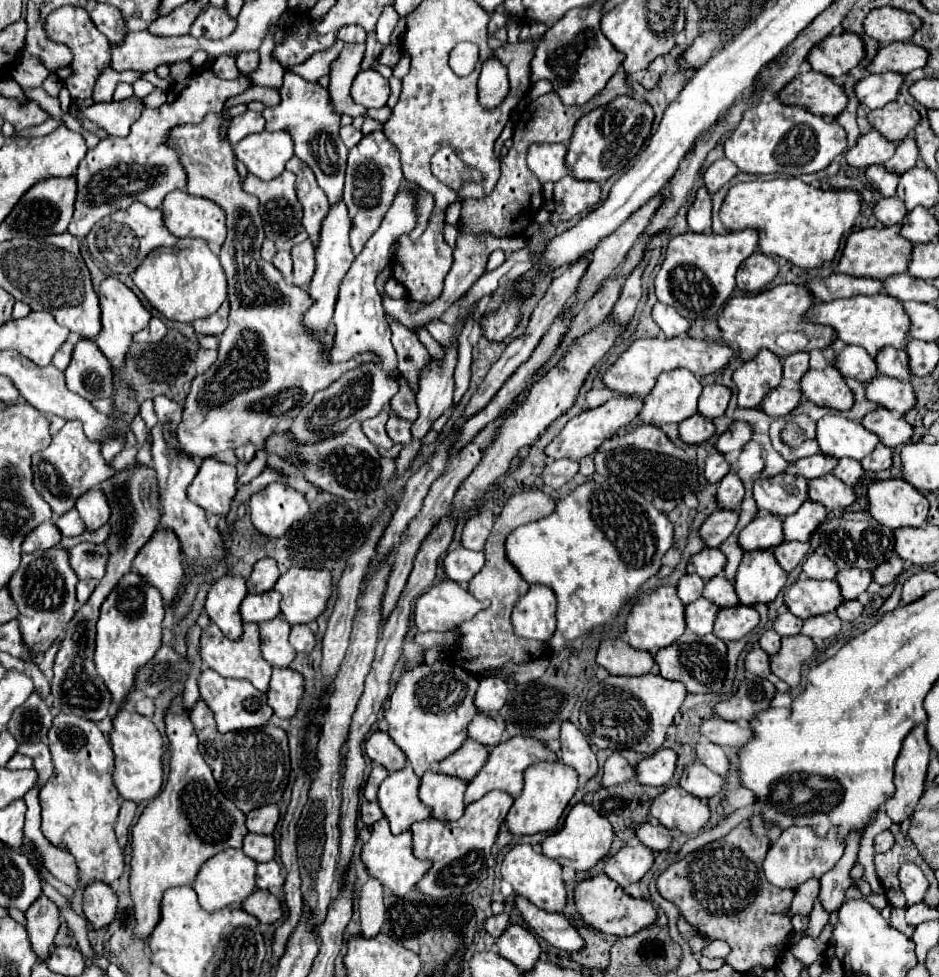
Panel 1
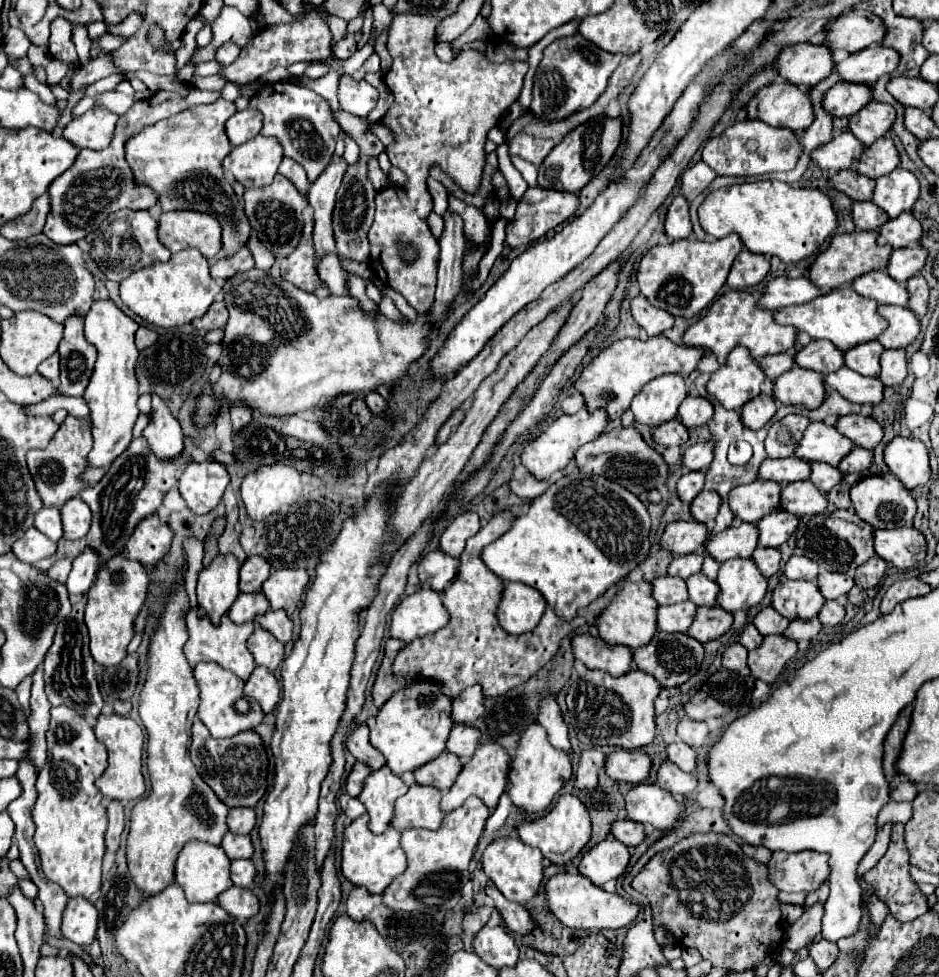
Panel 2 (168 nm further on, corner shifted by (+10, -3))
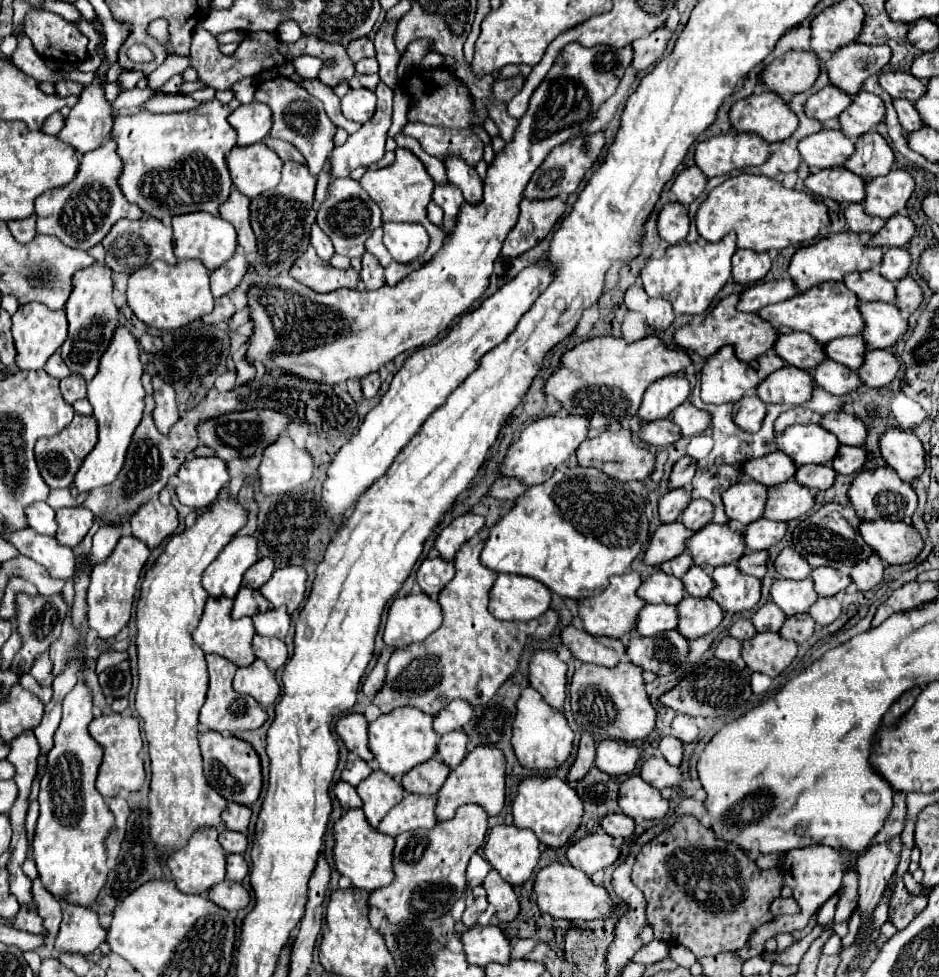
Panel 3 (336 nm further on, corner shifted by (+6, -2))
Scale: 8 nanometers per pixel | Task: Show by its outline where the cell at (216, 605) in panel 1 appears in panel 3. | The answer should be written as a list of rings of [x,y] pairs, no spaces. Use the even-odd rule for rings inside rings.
[[[234,537],[224,551],[202,573],[202,585],[210,597],[232,597],[238,593],[244,571],[258,559],[254,537]]]

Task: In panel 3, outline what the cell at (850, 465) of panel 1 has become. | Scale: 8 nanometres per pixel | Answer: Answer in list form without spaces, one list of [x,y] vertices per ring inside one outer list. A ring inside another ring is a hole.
[[[802,465],[794,479],[808,489],[830,489],[834,485],[836,471],[828,465]]]

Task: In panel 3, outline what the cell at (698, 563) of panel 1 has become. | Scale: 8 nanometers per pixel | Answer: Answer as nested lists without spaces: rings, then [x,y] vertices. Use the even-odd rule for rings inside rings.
[[[682,553],[680,557],[674,557],[674,559],[670,559],[670,561],[666,561],[666,563],[662,563],[660,565],[660,569],[664,571],[664,573],[668,573],[668,575],[674,575],[674,577],[682,577],[690,567],[694,565],[694,561],[692,561],[692,557],[688,555],[688,553]]]

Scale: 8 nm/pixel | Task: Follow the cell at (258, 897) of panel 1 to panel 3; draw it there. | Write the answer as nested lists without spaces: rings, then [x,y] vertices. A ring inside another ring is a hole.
[[[220,881],[216,883],[210,891],[208,897],[212,903],[216,903],[218,907],[226,909],[226,911],[240,911],[244,907],[248,907],[250,903],[250,895],[248,891],[240,885],[240,883],[232,883],[232,881]]]

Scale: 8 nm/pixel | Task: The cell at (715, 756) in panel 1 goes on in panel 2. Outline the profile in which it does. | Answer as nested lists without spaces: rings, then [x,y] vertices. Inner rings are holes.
[[[676,740],[674,744],[668,746],[668,758],[678,766],[682,768],[684,772],[692,772],[696,774],[698,770],[698,756],[694,752],[694,748],[690,748],[686,742],[682,740]]]

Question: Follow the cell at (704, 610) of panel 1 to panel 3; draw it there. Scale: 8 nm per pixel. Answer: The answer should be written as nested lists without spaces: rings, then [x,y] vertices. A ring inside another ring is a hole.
[[[644,605],[644,611],[640,611],[638,623],[636,623],[636,633],[638,635],[656,635],[662,631],[676,629],[678,625],[678,615],[676,607],[670,605]]]

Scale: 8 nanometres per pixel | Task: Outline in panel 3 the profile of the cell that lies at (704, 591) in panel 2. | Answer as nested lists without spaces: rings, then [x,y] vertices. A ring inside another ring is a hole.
[[[698,565],[688,569],[688,573],[684,573],[682,583],[684,583],[686,593],[692,595],[692,597],[708,597],[708,593],[714,587],[712,577],[706,573],[706,569],[702,569]]]

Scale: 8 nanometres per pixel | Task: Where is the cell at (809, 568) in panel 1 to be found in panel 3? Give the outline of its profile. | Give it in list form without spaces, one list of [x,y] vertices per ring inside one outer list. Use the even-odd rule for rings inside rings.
[[[782,549],[780,555],[774,561],[774,569],[784,579],[794,579],[794,581],[806,579],[810,575],[810,571],[812,571],[808,561],[804,561],[794,549]]]

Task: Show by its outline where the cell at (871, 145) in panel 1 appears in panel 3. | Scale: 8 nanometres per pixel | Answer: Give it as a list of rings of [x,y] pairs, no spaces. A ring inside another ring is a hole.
[[[824,129],[820,133],[808,135],[798,143],[800,157],[812,169],[828,169],[844,165],[854,153],[854,143],[842,131]]]

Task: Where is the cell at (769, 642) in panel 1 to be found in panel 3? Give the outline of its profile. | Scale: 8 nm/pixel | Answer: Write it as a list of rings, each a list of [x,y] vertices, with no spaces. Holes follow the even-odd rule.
[[[748,617],[736,619],[736,621],[732,623],[732,627],[730,627],[730,635],[732,635],[734,639],[738,639],[738,641],[752,639],[754,633],[756,633],[756,629],[754,629],[754,625],[752,625],[752,621],[750,621]]]

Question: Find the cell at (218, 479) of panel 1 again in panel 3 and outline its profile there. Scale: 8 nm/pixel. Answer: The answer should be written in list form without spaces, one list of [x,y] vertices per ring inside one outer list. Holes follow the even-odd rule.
[[[190,457],[178,469],[178,479],[176,495],[180,503],[192,509],[204,509],[228,483],[228,469],[218,457]]]

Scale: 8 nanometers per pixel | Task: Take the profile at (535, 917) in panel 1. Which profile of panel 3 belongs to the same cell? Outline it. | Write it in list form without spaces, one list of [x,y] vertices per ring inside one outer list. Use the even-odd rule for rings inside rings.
[[[490,869],[490,873],[486,875],[482,887],[486,889],[488,903],[496,909],[496,917],[500,921],[508,923],[518,915],[520,905],[518,905],[518,897],[516,897],[512,885],[502,881],[502,877],[494,869]]]

